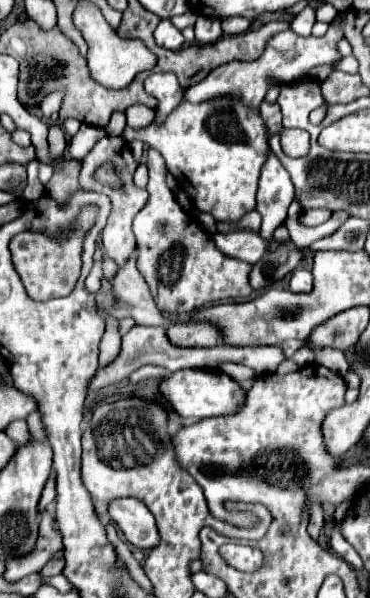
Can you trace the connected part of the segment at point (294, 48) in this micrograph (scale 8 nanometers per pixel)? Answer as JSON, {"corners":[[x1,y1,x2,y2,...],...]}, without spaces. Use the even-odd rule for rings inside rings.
{"corners":[[334,20,330,24,328,32,322,38,316,38,316,36,302,38,302,36,298,36,292,30,280,32,268,42,264,54,258,60,252,60,252,62,228,62,228,64,222,64,222,66,214,68,202,82,198,82,196,86,186,90,184,100,196,104,196,102,210,100,210,98,216,98,216,96,234,94,234,96,240,96,246,104,258,108,260,102,264,100,266,92,272,88,270,82,266,82,266,78,274,78,274,82,294,82,298,78,306,76,310,72,310,68,314,68,314,66,340,62,342,54,338,52,338,42,342,38,344,38,344,30,342,30,338,20]]}

